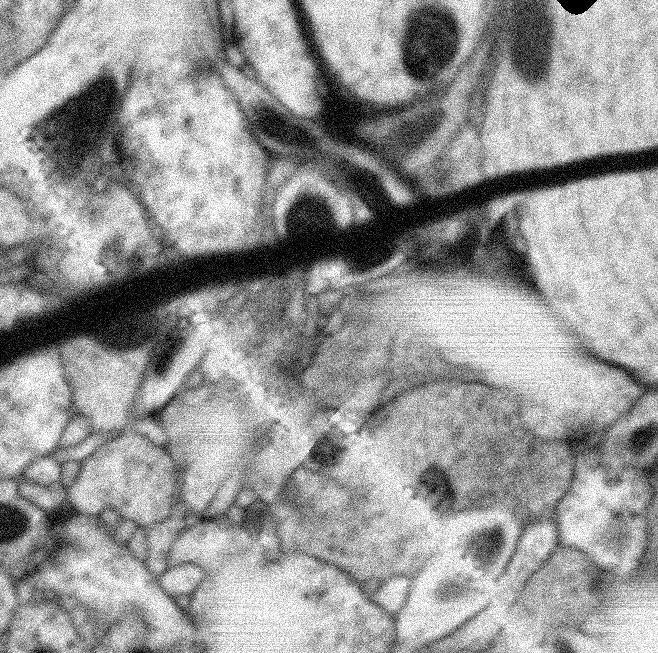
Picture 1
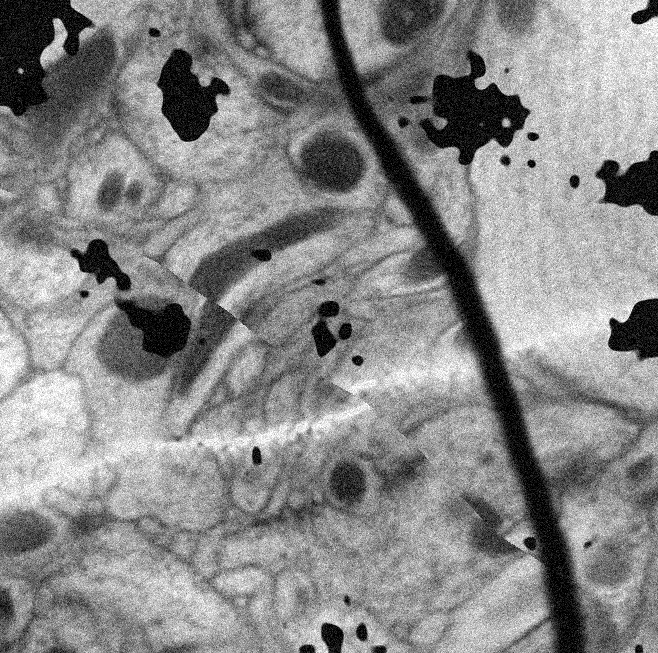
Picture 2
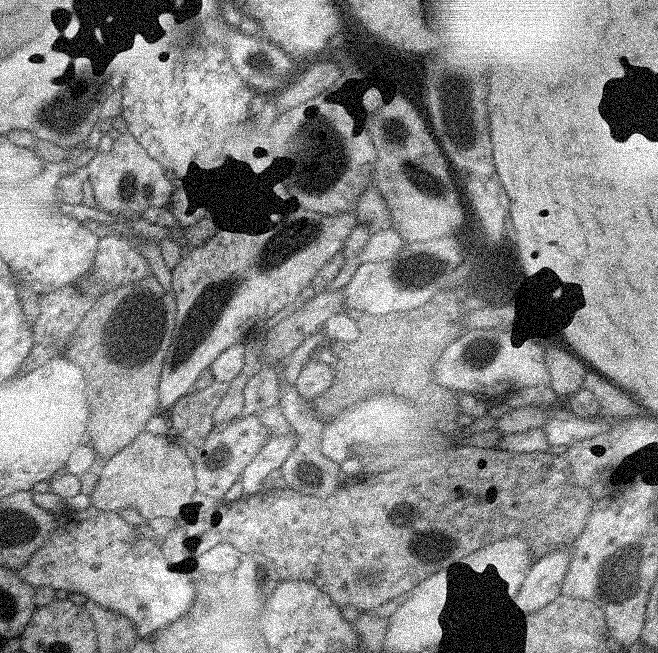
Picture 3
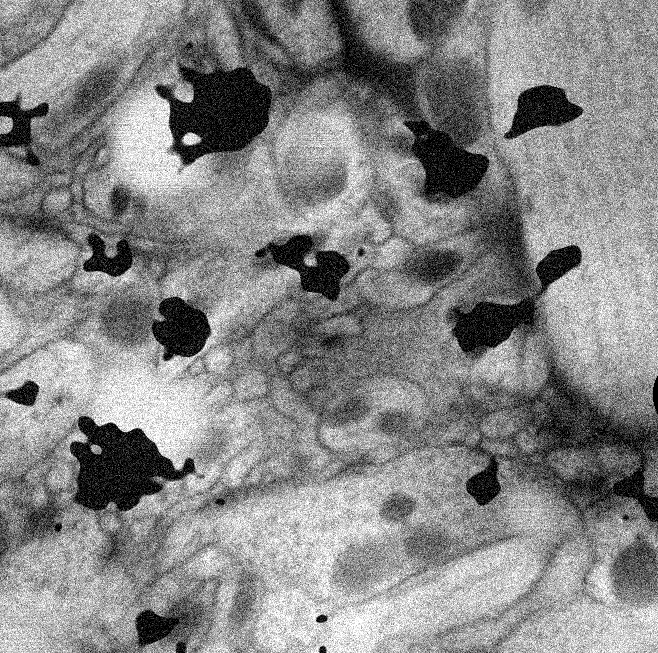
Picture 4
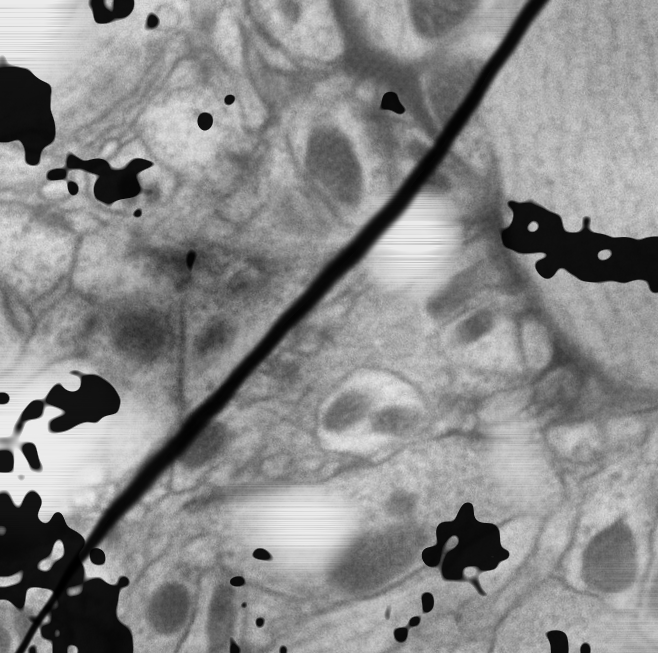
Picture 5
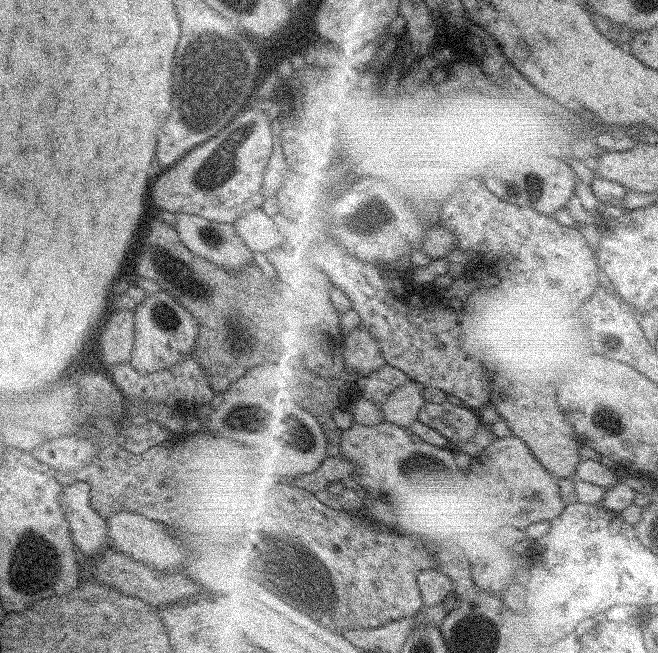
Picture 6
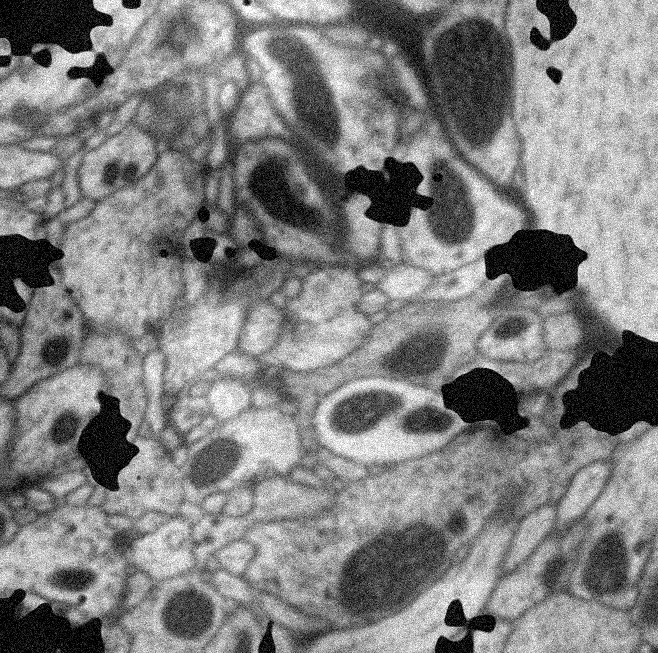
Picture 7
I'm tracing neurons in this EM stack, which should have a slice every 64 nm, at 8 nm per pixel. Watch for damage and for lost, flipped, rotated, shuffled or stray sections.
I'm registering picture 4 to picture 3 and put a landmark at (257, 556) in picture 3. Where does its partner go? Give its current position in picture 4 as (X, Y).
(243, 556)

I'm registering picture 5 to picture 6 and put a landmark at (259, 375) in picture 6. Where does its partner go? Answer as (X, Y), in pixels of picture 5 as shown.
(388, 378)

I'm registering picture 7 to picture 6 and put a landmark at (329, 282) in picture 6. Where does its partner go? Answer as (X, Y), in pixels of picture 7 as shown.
(308, 283)

